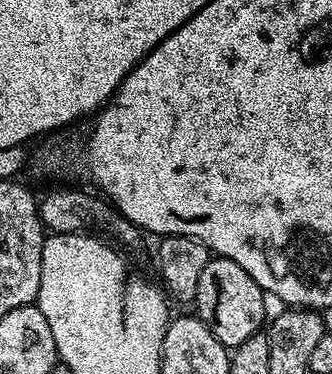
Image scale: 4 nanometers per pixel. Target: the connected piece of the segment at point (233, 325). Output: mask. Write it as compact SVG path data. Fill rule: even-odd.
M213 256L199 276L195 314L207 324L207 328L211 328L211 332L225 347L234 348L266 325L265 298L266 291L258 282L251 280L251 276L247 276L247 272L243 272L235 260Z

